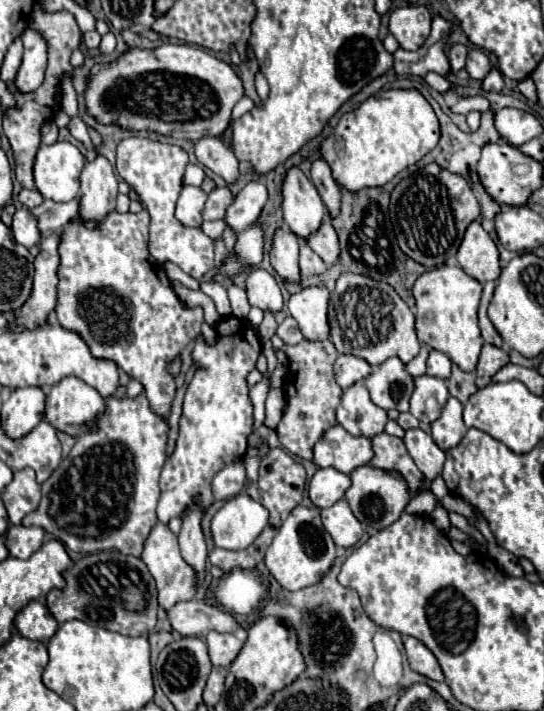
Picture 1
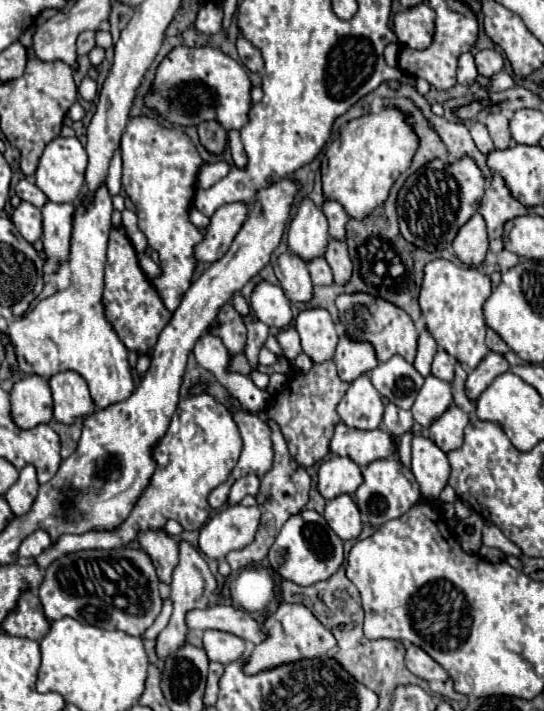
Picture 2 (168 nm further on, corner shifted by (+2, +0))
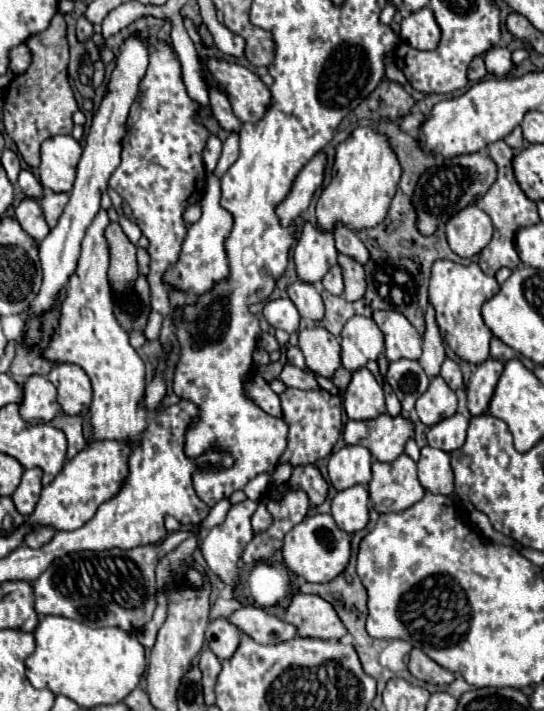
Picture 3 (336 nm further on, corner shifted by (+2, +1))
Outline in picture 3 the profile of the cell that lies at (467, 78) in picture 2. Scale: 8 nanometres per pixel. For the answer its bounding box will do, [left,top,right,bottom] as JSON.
[467,57,487,81]

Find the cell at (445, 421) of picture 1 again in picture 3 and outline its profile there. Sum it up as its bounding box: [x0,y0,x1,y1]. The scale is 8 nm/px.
[429,413,469,453]

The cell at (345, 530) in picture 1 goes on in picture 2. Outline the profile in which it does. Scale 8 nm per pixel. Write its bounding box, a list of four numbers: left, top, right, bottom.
[325,494,361,540]

